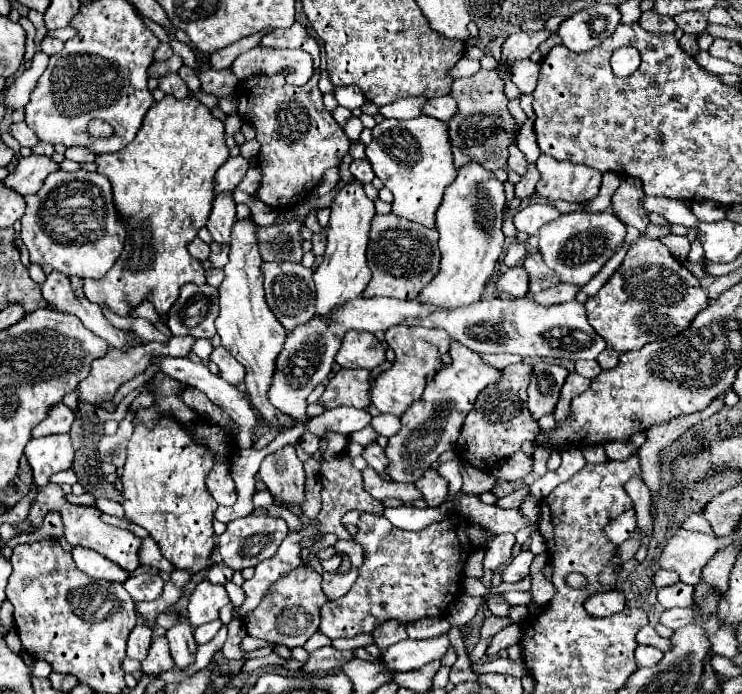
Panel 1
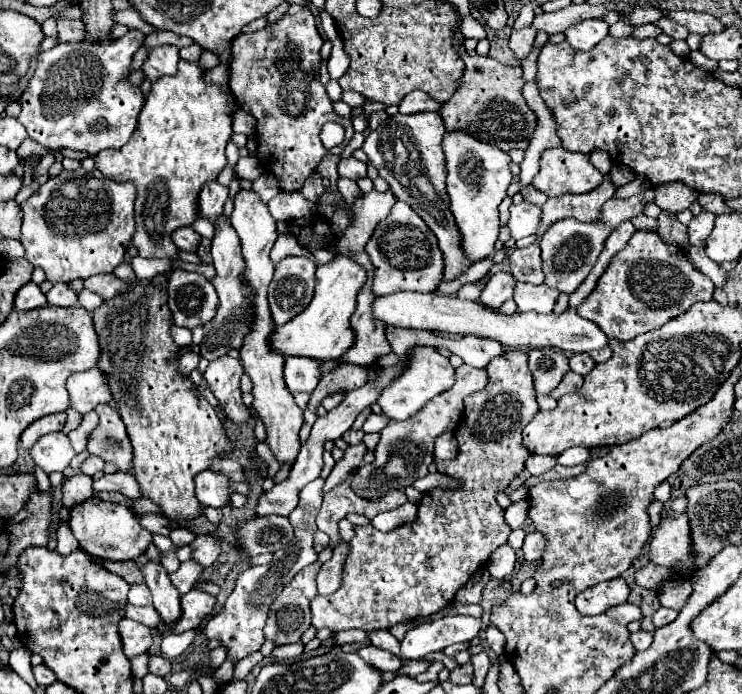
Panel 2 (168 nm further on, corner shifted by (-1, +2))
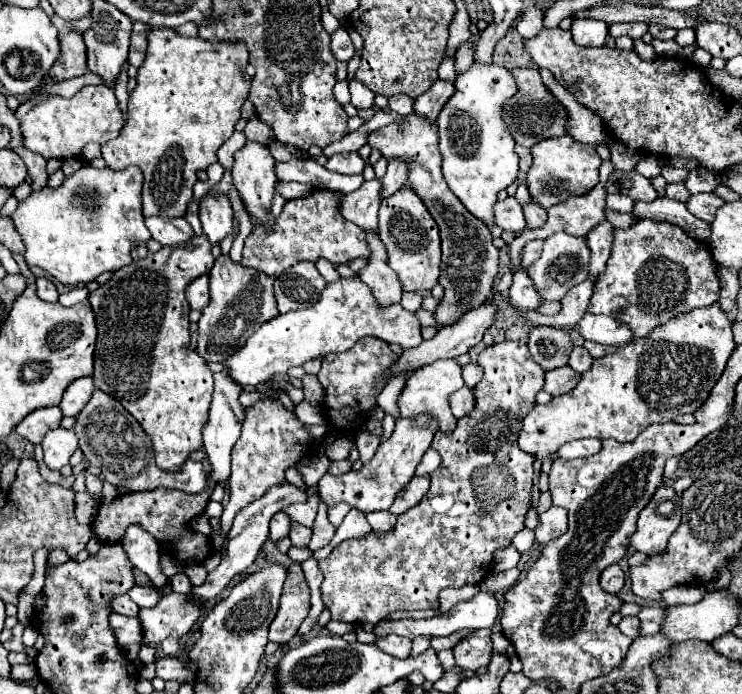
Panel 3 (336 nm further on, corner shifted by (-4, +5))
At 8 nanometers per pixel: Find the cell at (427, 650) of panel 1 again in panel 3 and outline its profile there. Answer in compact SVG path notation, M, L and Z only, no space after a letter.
M478 592L472 600L466 600L466 602L460 602L456 604L456 608L452 608L450 612L442 614L442 616L436 616L436 618L430 618L430 620L412 620L412 618L404 618L404 620L394 620L394 622L380 622L374 632L376 636L386 636L386 634L398 634L398 636L404 636L404 638L418 638L418 636L428 636L428 638L438 638L438 636L450 636L462 628L468 628L468 630L480 630L480 628L490 628L494 622L496 622L496 616L498 616L498 602L494 598L492 592Z

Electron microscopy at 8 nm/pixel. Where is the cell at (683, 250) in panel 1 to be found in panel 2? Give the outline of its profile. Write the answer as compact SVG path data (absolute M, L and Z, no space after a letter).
M661 211L661 215L657 217L659 221L659 229L657 233L661 235L661 239L665 243L671 243L671 245L677 245L681 249L687 249L689 247L689 239L687 239L687 227L683 223L677 221L677 217L673 213L667 213L667 211Z

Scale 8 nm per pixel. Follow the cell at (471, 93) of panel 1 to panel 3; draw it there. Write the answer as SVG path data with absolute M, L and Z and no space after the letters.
M514 68L510 70L512 76L516 78L516 88L518 92L506 102L504 106L504 122L516 140L516 144L532 148L536 142L552 136L562 136L564 134L564 124L566 124L566 110L552 98L552 94L544 88L538 70L522 70Z

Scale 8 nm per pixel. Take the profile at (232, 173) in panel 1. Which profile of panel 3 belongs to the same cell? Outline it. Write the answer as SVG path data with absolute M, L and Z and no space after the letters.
M206 194L198 200L198 206L198 216L210 244L220 242L226 234L232 232L232 206L226 194Z

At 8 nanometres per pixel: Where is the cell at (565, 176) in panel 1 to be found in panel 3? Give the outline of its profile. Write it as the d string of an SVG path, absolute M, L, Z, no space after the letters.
M570 136L540 140L536 146L532 146L532 156L534 162L526 174L526 182L528 182L530 196L544 208L560 204L568 196L586 194L598 182L598 168L602 164L602 158L598 156L596 148L578 144Z

